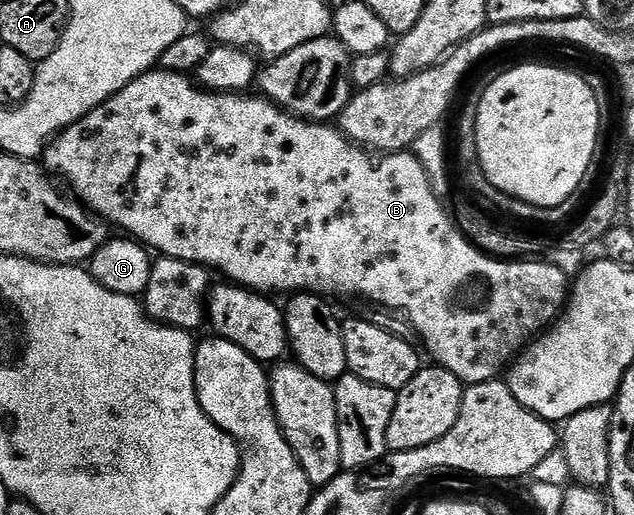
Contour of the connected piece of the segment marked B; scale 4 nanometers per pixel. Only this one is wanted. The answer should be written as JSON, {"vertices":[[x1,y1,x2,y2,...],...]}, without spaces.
{"vertices":[[152,68,143,74,140,78,135,78,129,84,125,84,125,88,121,88,116,92,112,98,104,100,100,106,97,106,90,110,90,112,84,115,83,118,79,118,71,126,64,127,53,138,51,138,49,145,44,149,41,155,41,162,44,167,52,175,64,178,71,187,69,187,70,193,74,195,78,201,82,202,92,214,98,216,102,221,110,224,112,227,120,226,120,231,126,232,130,237,140,241,144,246,150,248,156,255,164,258,176,258,177,260,185,260,186,262,196,262,198,266,206,266,208,271,216,272,220,270,224,279,230,280,232,283,246,286,248,290,257,290,260,294,268,296,274,295,274,290,291,290,290,292,306,292,308,294,317,294,320,296,331,296,327,294,352,294,355,298,364,298,365,301,371,302,367,304,374,304,379,308,386,308,392,312,398,312,406,318,408,324,410,324,415,330,416,335,421,339,423,338,422,349,432,354,434,365,444,366,449,372,453,372,453,376,457,376,467,386,476,386,482,382,496,381,508,369,509,363,538,335,540,332,548,329,558,319,559,315,563,313,563,308,567,304,569,297,569,277,561,268,557,267,550,260,544,260,544,262,535,262,539,260,500,260,493,258,489,254,484,254,482,250,478,250,472,242,467,239,463,233,460,232,459,227,455,225,452,215,443,211,443,206,439,203,439,198,435,195,433,185,433,179,427,174,425,167,418,161,414,153,411,152,387,152,382,155,383,158,376,164,370,153,364,147,355,145,342,134,342,132,331,124,324,124,321,122,313,122,306,118,299,118,296,114,291,114,288,110,282,110,280,106,276,106,274,102,267,101,262,96,256,96,251,92,232,92,229,94,220,94,218,92,212,92,210,90,204,90,200,88,188,75,186,74,174,74,168,70,160,70,158,68]]}

